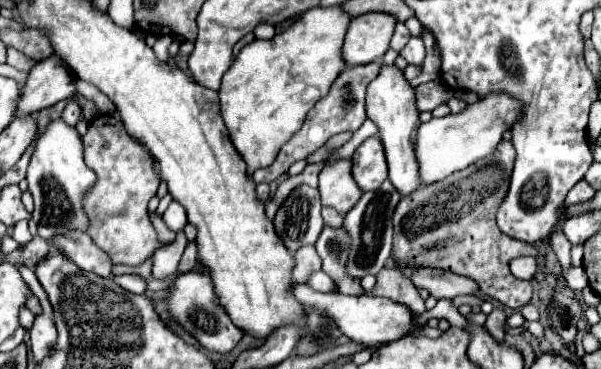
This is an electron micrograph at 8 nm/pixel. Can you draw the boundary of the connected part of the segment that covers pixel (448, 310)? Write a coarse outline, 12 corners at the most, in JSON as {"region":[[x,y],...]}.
{"region":[[438,300],[430,310],[434,318],[446,318],[452,326],[468,328],[468,320],[450,304]]}

